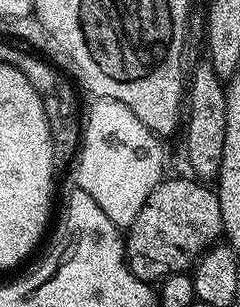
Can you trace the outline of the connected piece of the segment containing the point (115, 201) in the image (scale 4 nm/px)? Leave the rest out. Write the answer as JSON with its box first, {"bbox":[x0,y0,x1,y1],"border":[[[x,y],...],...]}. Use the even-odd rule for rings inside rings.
{"bbox":[75,99,165,227],"border":[[[103,99],[91,103],[92,110],[89,113],[87,110],[82,125],[75,184],[86,191],[102,211],[106,211],[106,219],[118,227],[127,227],[134,223],[138,211],[142,211],[142,203],[146,203],[150,191],[154,191],[165,176],[164,149],[160,146],[163,144],[161,138],[152,133],[134,111],[130,111],[130,107]]]}

